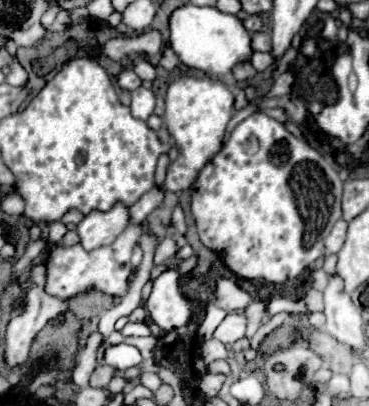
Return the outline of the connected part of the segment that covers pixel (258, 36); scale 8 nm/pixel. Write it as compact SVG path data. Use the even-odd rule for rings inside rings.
M256 32L251 35L252 48L257 52L271 52L271 34ZM255 39L255 43L253 43Z

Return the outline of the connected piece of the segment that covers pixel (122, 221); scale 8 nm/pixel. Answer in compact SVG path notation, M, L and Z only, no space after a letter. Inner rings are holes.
M115 204L109 212L93 210L77 224L79 244L85 250L107 246L127 226L129 226L129 208L123 206L123 204Z

